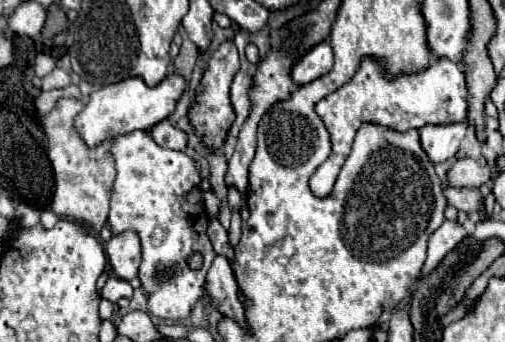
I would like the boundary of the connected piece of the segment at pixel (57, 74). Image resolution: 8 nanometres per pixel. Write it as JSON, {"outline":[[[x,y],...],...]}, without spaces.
{"outline":[[[54,68],[50,74],[42,78],[42,90],[52,90],[52,88],[64,88],[70,84],[70,76],[62,68]]]}

